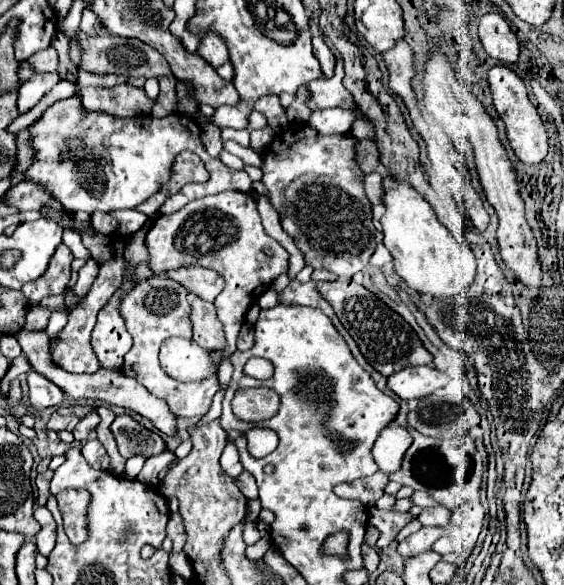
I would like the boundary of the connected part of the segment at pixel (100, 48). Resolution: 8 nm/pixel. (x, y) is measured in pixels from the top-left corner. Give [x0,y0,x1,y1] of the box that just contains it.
[77,31,171,77]

